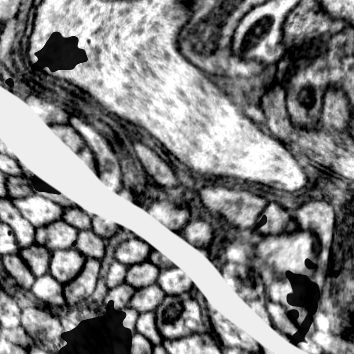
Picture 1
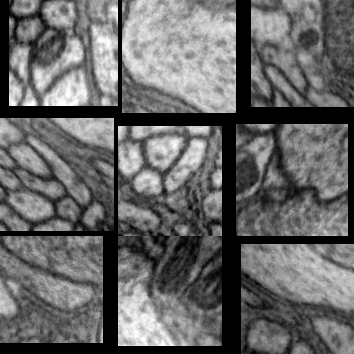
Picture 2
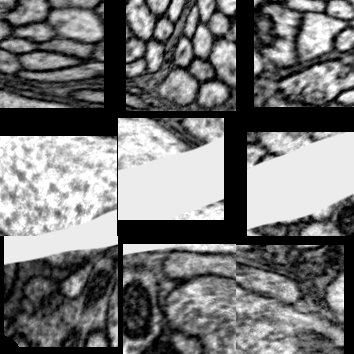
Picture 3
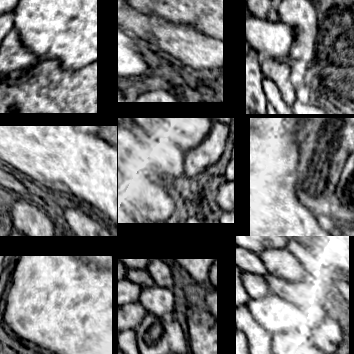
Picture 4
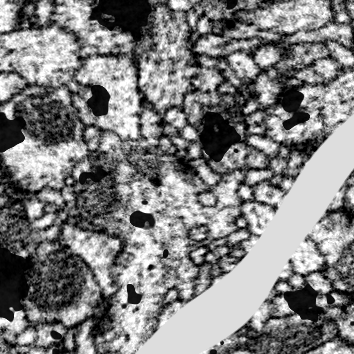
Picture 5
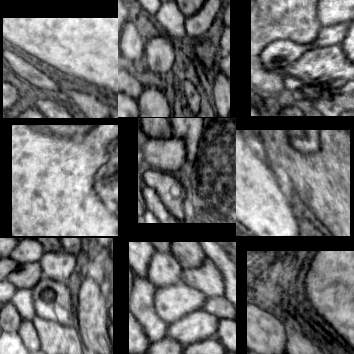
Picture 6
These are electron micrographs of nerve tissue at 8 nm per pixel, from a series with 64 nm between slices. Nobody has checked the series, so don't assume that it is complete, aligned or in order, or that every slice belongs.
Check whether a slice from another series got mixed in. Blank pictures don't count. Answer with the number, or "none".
5

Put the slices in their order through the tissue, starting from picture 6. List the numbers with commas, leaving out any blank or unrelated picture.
6, 1, 4, 2, 3

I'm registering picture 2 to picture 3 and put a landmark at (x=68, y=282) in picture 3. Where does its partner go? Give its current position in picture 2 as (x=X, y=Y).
(x=146, y=255)

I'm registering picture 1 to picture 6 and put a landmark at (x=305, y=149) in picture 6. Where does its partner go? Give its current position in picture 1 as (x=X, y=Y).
(x=312, y=114)

